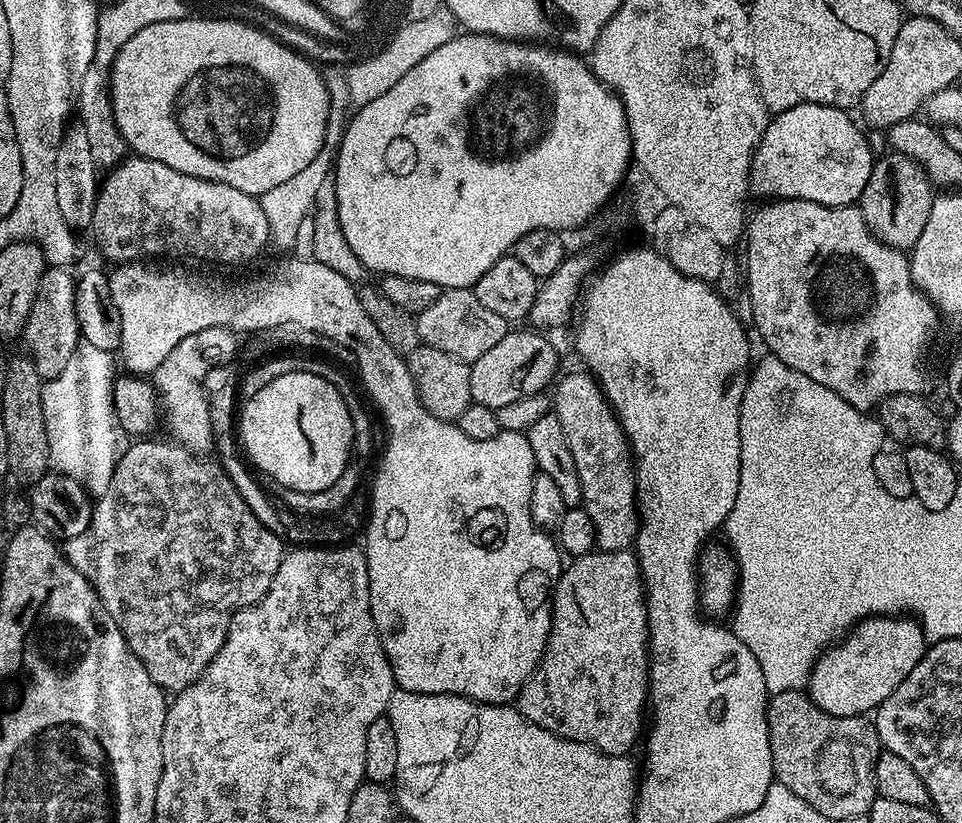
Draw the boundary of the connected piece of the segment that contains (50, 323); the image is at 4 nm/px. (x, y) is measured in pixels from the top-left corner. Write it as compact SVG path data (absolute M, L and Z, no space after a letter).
M45 267L38 282L38 294L34 294L34 306L30 306L28 321L22 333L28 339L27 355L31 356L38 370L41 381L47 382L58 378L70 362L70 354L82 343L78 314L74 310L77 277L71 276L68 268Z

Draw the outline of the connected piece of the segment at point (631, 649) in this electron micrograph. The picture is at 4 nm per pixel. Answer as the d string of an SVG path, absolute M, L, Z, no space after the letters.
M593 550L575 557L571 563L561 571L552 593L552 629L544 658L522 686L514 704L527 720L562 738L590 744L607 756L627 756L636 739L637 744L641 739L649 703L648 606L640 563L632 550Z

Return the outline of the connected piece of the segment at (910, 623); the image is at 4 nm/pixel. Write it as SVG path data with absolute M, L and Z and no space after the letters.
M904 614L870 616L860 621L849 631L842 642L837 642L831 648L824 649L816 665L812 667L812 675L808 678L806 691L816 706L826 714L835 716L862 716L880 707L894 690L918 666L918 662L926 651L924 632L920 629L920 622Z

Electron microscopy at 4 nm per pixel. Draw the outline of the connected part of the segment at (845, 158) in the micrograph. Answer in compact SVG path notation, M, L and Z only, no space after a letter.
M799 104L769 119L749 170L749 189L764 198L809 200L847 208L859 201L874 163L872 148L843 108Z

